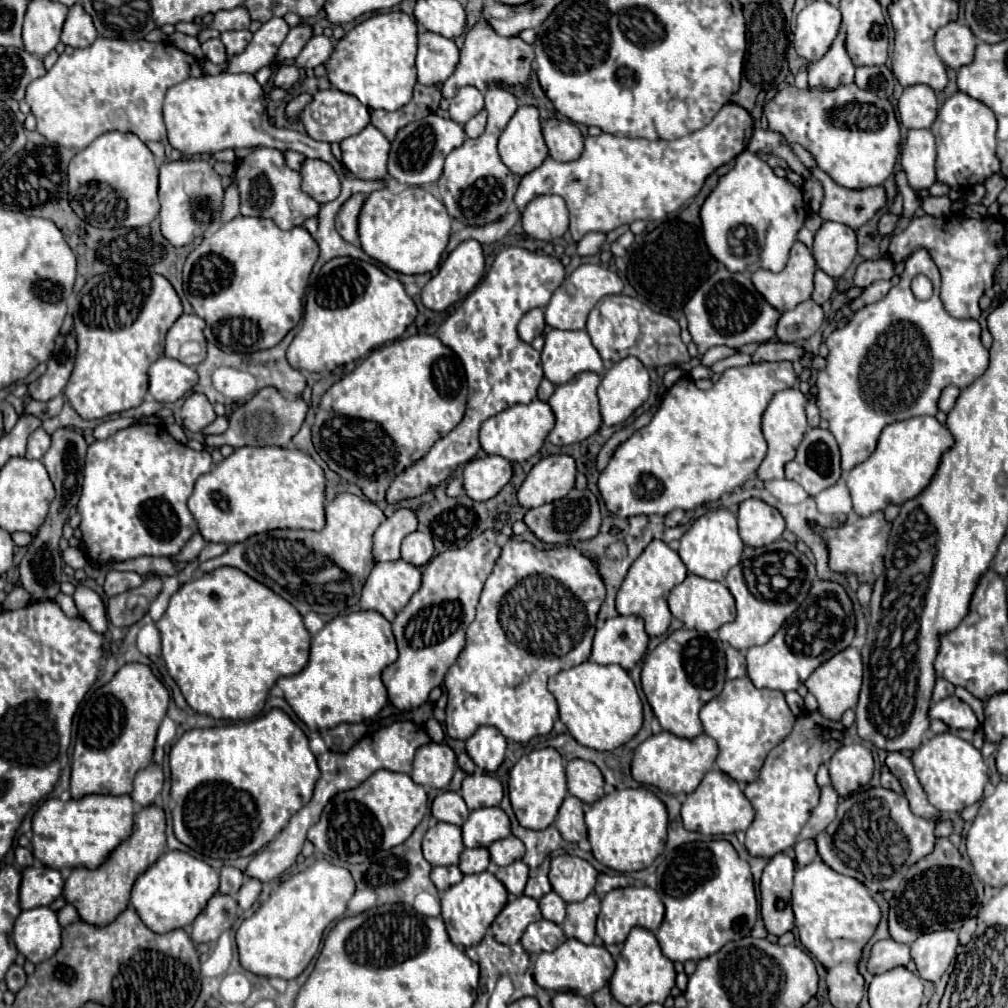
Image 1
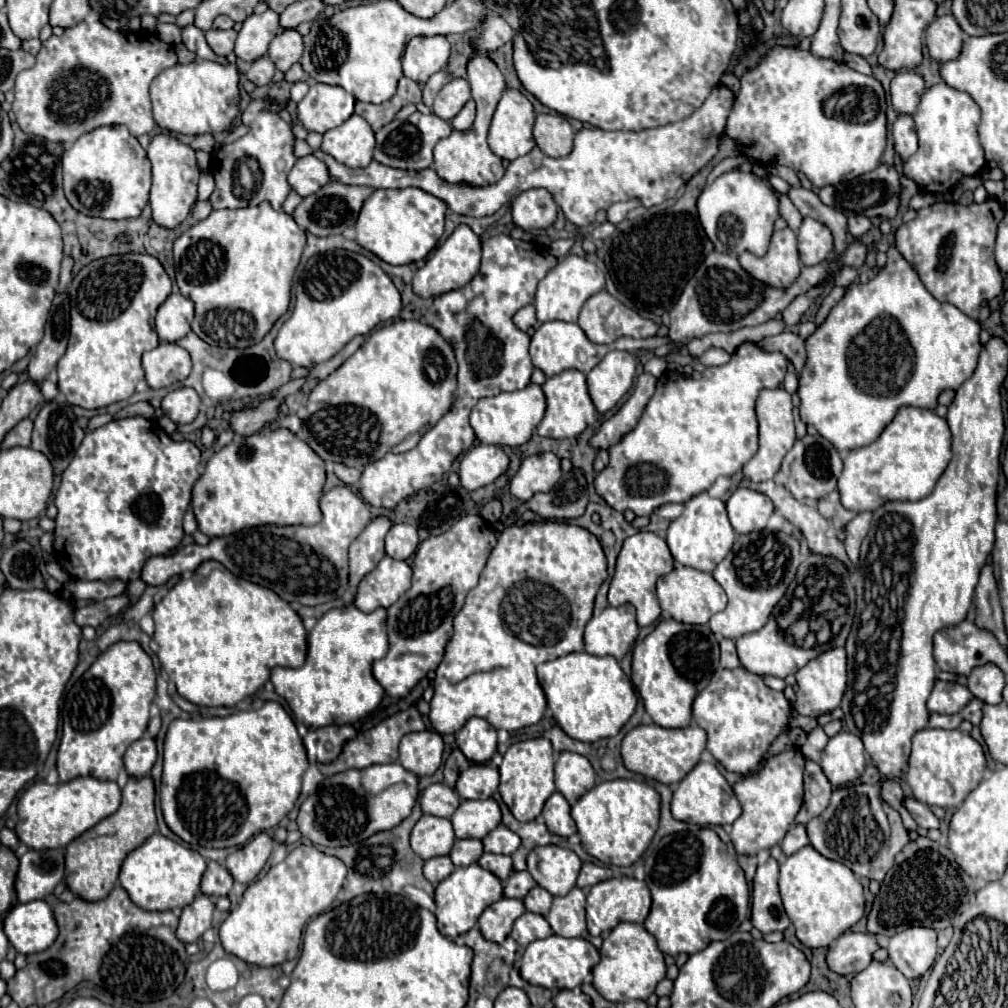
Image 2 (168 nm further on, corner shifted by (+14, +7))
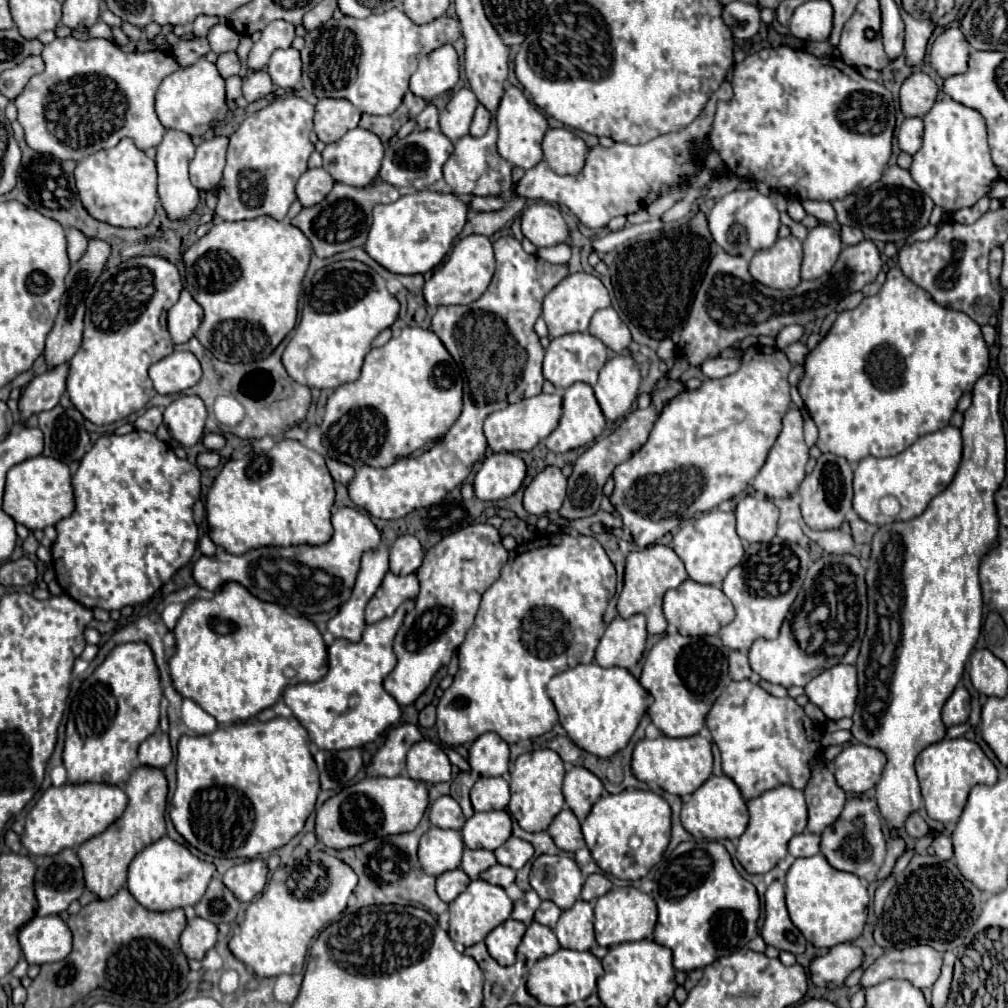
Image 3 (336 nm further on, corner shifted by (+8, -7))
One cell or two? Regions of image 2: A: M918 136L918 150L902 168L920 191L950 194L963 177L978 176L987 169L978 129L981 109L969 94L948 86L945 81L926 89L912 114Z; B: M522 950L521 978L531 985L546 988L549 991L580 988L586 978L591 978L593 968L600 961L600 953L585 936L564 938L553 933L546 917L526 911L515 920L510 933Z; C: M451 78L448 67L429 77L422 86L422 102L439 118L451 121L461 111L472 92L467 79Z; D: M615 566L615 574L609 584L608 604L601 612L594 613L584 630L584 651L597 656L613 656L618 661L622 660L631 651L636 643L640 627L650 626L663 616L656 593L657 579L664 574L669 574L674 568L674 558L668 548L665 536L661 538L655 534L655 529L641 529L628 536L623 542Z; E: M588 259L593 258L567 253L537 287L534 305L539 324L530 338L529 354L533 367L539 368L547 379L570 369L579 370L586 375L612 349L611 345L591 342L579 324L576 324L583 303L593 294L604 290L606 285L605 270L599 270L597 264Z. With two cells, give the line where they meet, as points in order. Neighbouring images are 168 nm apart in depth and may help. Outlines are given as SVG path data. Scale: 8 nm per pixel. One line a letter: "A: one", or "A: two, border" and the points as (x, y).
A: one
B: two, border (553, 933), (546, 937), (535, 939), (522, 948)
C: two, border (449, 79), (436, 94), (431, 105), (432, 108)
D: two, border (609, 605), (615, 606), (629, 603), (635, 609), (635, 620), (639, 627)
E: two, border (575, 323), (573, 321), (555, 319), (543, 321), (539, 324)

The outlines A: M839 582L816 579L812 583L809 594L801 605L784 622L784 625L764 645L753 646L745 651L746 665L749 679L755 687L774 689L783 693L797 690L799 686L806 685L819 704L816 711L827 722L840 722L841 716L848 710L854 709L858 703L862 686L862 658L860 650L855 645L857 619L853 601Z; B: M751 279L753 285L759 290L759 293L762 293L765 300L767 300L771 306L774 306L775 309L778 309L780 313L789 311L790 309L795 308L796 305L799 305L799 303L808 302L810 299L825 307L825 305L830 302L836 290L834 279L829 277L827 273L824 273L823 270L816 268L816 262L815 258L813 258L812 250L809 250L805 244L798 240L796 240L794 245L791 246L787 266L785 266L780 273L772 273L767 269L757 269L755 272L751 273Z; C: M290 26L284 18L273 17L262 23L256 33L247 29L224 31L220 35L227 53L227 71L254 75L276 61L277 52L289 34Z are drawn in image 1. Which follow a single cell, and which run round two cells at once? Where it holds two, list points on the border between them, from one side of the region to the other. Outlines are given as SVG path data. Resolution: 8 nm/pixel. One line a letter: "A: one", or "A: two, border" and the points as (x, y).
A: two, border (854, 644), (847, 646), (841, 652), (837, 652), (825, 660), (804, 683)
B: two, border (816, 268), (813, 273), (811, 298)
C: two, border (252, 34), (241, 52), (227, 57)

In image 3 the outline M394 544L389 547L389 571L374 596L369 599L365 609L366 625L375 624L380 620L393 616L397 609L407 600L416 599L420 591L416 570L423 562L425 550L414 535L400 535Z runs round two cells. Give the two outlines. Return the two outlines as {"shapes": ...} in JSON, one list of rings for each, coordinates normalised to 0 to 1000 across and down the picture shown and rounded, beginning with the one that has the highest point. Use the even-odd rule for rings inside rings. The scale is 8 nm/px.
{"shapes":[[[[397,531],[386,543],[386,566],[393,570],[413,568],[420,558],[422,546],[411,531]]],[[[384,566],[376,584],[364,598],[361,610],[363,620],[390,611],[403,595],[413,594],[416,586],[413,568],[393,570]]]]}

